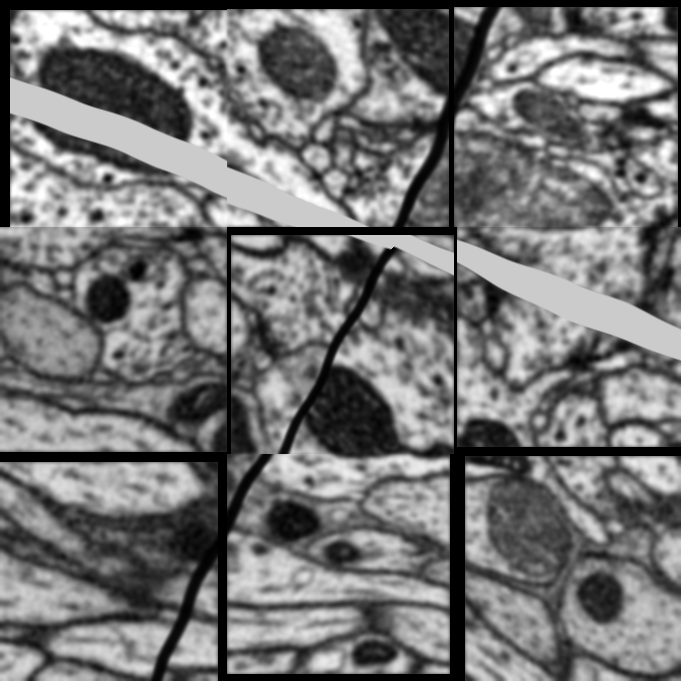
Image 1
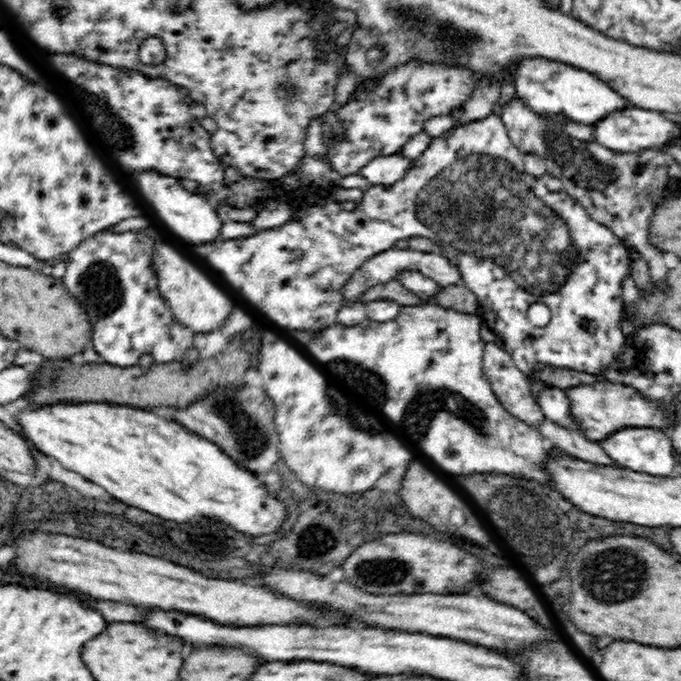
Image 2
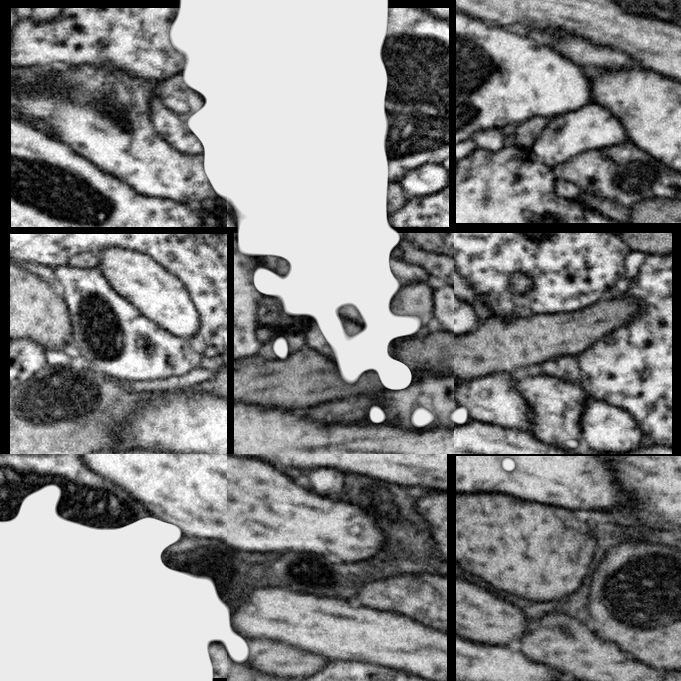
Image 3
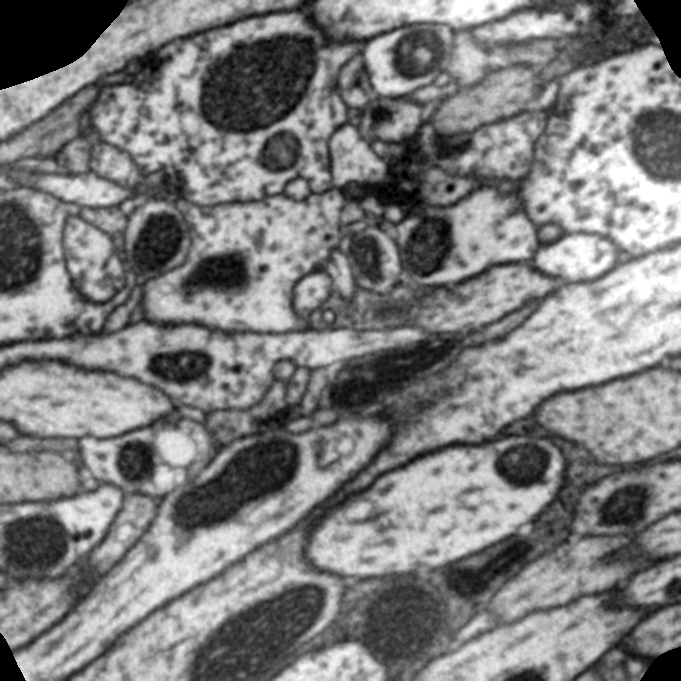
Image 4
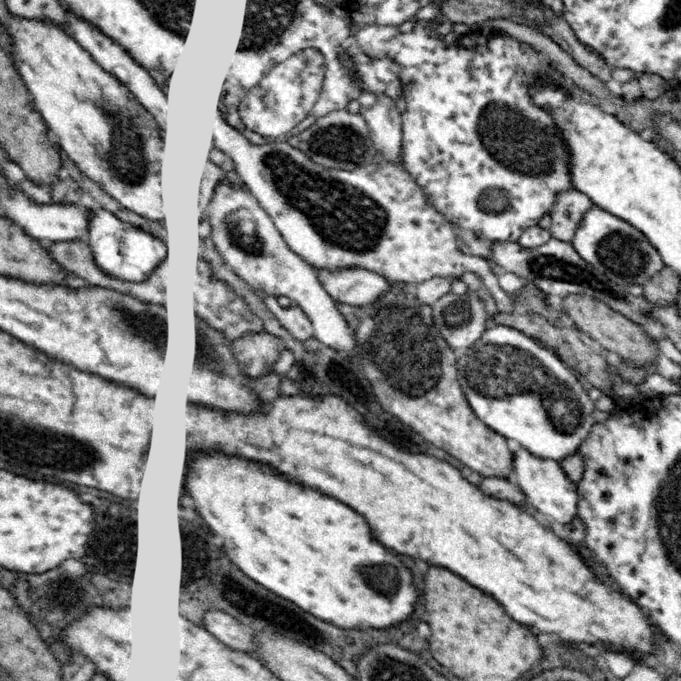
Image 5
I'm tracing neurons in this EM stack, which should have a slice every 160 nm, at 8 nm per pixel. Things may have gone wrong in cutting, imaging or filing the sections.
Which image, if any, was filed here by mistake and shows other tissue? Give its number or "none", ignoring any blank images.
none

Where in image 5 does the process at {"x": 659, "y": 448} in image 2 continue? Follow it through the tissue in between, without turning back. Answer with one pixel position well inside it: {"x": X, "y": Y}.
{"x": 546, "y": 487}

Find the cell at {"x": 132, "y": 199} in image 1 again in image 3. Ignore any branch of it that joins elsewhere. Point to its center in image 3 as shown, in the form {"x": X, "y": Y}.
{"x": 31, "y": 194}

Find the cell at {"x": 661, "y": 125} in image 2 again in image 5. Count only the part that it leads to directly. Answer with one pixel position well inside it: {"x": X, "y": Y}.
{"x": 620, "y": 253}

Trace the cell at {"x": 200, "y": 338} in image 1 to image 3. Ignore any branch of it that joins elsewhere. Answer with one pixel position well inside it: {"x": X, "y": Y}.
{"x": 161, "y": 297}

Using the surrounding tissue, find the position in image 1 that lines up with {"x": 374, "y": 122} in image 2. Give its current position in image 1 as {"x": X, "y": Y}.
{"x": 380, "y": 124}

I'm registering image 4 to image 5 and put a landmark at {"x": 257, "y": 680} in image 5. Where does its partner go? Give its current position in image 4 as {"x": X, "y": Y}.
{"x": 565, "y": 615}

